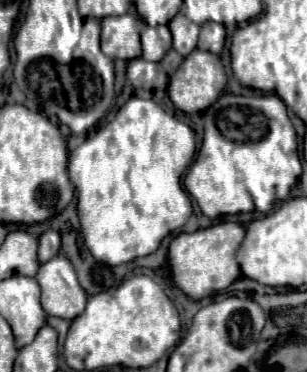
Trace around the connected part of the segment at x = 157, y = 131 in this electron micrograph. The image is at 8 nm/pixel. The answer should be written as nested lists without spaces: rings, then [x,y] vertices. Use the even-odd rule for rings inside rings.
[[[129,98],[117,116],[95,134],[91,134],[79,148],[69,153],[69,178],[77,190],[77,212],[85,246],[97,262],[119,266],[139,256],[153,254],[161,240],[173,230],[181,228],[193,214],[191,200],[181,186],[181,178],[193,162],[197,146],[195,134],[187,124],[169,116],[159,104],[143,98]]]

